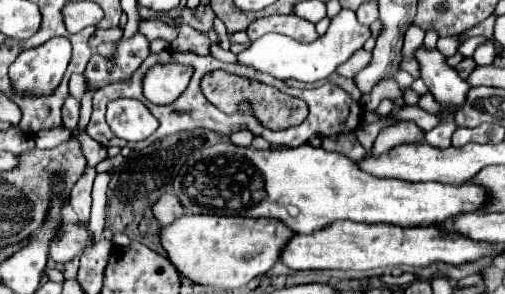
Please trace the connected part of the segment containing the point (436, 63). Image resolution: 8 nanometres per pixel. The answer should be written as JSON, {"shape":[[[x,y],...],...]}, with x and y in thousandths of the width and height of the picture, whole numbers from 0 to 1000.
{"shape":[[[832,153],[820,173],[820,201],[832,221],[832,269],[871,350],[911,357],[911,344],[923,337],[931,289],[907,262],[903,235],[883,214],[883,194],[867,167]]]}

